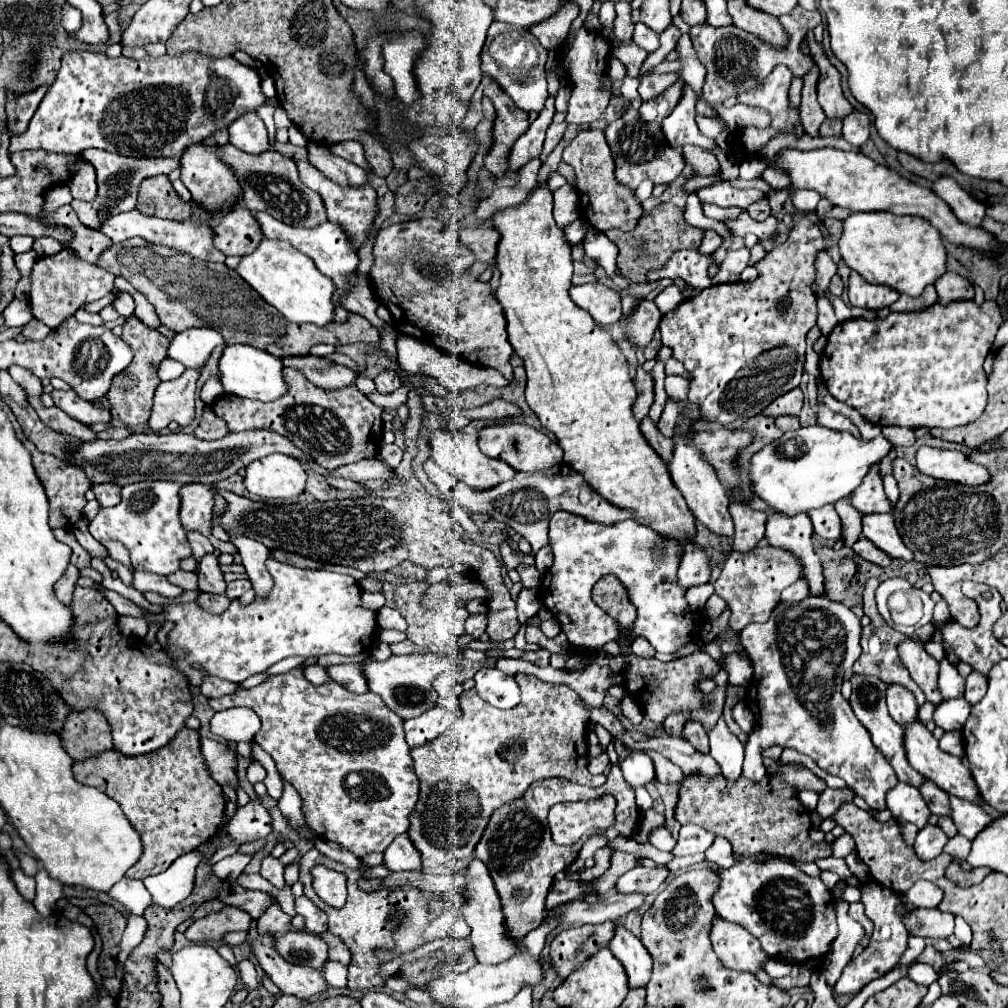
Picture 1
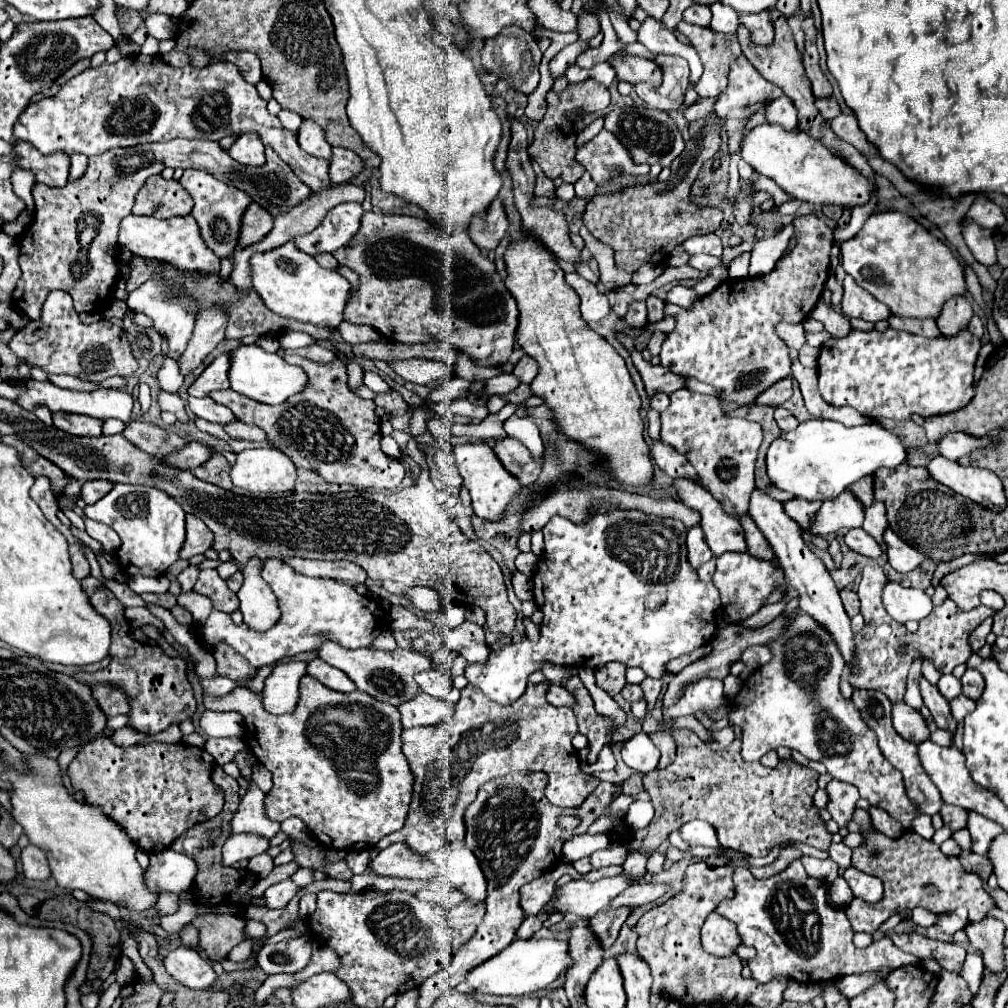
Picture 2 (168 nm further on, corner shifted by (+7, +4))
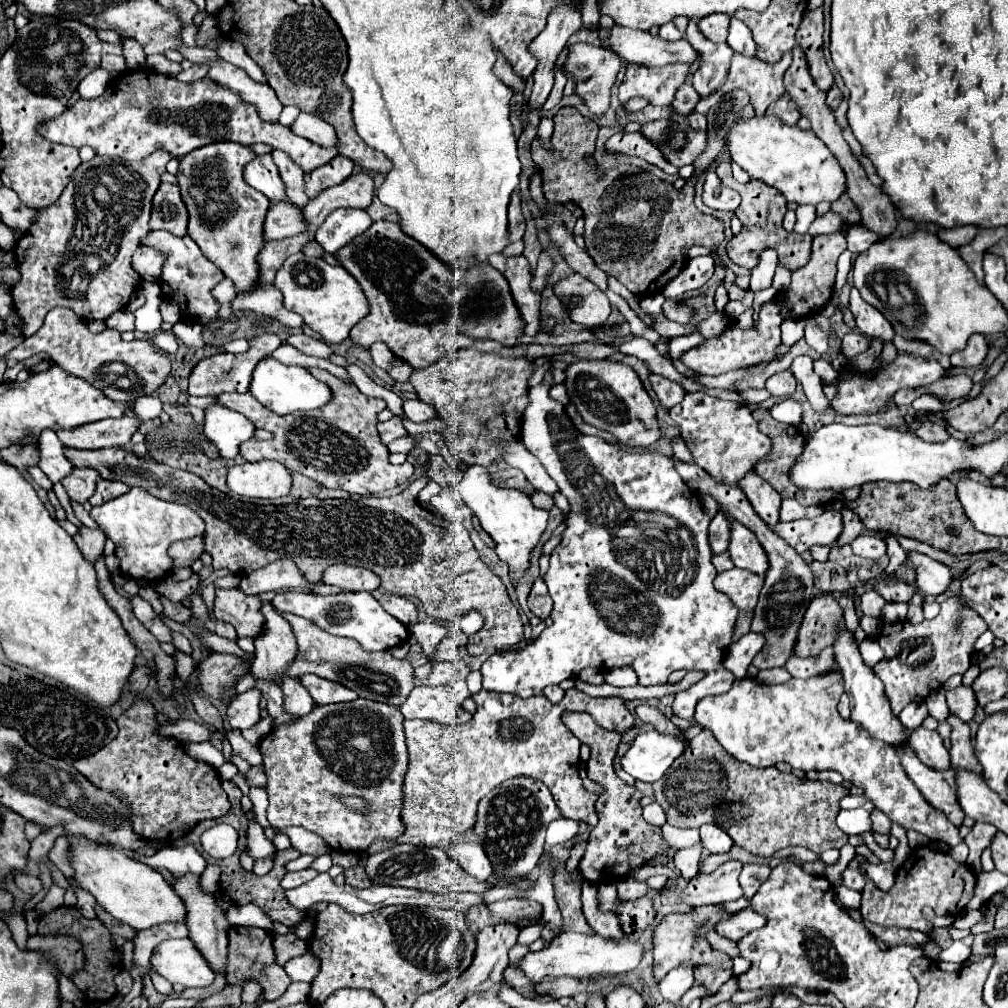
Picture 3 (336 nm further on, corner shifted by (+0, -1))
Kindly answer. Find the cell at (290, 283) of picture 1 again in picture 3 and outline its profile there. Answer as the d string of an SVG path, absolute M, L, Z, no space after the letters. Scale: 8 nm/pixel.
M302 253L290 255L290 259L286 259L286 263L282 265L282 271L278 271L274 283L284 293L284 307L288 311L302 315L304 323L308 327L312 327L316 333L320 333L324 337L324 341L328 341L328 343L342 343L344 339L348 339L350 329L370 313L370 303L368 303L364 291L360 289L360 285L356 283L356 279L344 267L330 265L318 257L306 257Z

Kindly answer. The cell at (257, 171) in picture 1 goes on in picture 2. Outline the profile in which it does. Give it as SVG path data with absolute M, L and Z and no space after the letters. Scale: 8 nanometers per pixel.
M169 140L169 142L159 142L159 144L141 144L135 148L113 148L97 156L89 156L89 166L87 172L81 180L75 184L67 184L63 188L51 188L43 186L37 182L33 186L33 200L35 200L35 214L31 226L17 236L17 244L21 248L19 264L21 264L21 280L13 292L13 304L19 308L23 314L27 314L31 320L41 318L41 308L51 290L65 290L71 294L75 310L77 312L99 312L105 308L109 302L109 286L117 280L119 268L115 266L115 258L105 252L107 246L117 244L117 230L119 230L119 218L127 216L131 212L135 194L143 186L143 182L151 174L161 174L165 166L171 168L199 168L207 170L213 174L217 180L233 184L235 188L251 194L251 200L257 202L261 208L265 208L273 218L279 214L287 214L293 206L309 200L311 190L293 174L293 170L279 158L279 154L267 146L265 148L265 164L263 166L243 166L235 162L227 150L219 146L219 142L211 140Z

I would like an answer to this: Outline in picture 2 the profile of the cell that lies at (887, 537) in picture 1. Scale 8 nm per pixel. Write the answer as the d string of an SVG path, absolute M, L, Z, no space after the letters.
M887 528L883 532L883 542L887 544L887 556L889 556L889 564L897 570L897 572L911 572L915 570L925 558L923 554L919 554L919 550L907 546L897 534L893 534L891 528Z

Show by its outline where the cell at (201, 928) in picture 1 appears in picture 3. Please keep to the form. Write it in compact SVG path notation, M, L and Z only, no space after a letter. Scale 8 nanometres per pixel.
M234 927L230 929L230 943L228 943L228 975L226 975L228 983L232 985L244 985L244 981L258 981L262 991L264 991L264 999L266 1001L276 1001L278 997L284 995L284 991L288 989L288 985L292 983L286 975L286 971L276 965L274 961L274 949L272 949L272 937L268 931L264 929L256 929L256 927Z

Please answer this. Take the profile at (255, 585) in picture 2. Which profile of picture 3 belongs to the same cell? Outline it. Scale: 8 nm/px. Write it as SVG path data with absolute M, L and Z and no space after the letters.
M262 603L262 615L266 619L266 631L254 639L256 655L252 661L252 675L254 679L282 685L288 667L298 655L296 637L286 619L282 619L272 607L272 603Z

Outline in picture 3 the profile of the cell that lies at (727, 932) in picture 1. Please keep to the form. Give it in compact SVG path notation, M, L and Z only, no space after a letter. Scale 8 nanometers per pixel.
M750 907L748 909L742 909L738 913L734 913L730 919L724 919L724 921L718 921L716 923L716 931L732 941L738 941L742 935L754 931L754 929L760 929L766 925L766 917L762 917L760 913L752 911Z

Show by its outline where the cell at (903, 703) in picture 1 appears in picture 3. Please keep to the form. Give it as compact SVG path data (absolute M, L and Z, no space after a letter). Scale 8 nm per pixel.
M924 727L914 729L910 735L910 747L916 753L916 757L922 763L926 763L926 767L932 767L936 771L950 769L950 755L938 731L930 731Z

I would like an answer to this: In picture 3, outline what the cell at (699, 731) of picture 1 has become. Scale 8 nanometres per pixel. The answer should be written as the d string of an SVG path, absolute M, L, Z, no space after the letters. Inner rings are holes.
M702 729L702 731L700 731L700 735L690 743L690 749L688 749L686 753L682 753L682 755L670 765L670 769L664 773L664 777L658 779L652 787L654 787L656 801L658 801L658 803L662 805L662 809L666 811L666 819L668 819L670 825L676 825L676 827L698 827L698 825L702 823L702 819L704 819L704 821L710 819L710 821L714 821L714 823L722 823L722 827L730 833L730 837L734 839L736 845L740 845L740 847L744 847L744 849L748 849L750 853L760 855L760 857L772 857L776 851L780 851L780 849L784 849L784 847L788 847L788 845L802 845L802 847L814 851L816 855L822 855L822 853L828 851L828 849L840 849L842 845L848 843L848 835L846 835L842 829L838 829L838 825L836 825L836 815L838 815L838 811L840 811L840 799L846 797L846 795L850 793L848 787L844 787L844 785L836 785L836 783L830 783L830 781L798 779L794 773L782 773L782 771L778 771L776 767L768 767L768 769L750 767L750 765L746 765L746 763L734 759L724 747L720 747L720 743L718 743L716 737L712 735L712 731L708 731L708 729ZM702 807L712 807L712 811L708 813L708 817L702 817L702 819L700 819L700 817L696 817L696 813L698 813L698 809L702 809Z

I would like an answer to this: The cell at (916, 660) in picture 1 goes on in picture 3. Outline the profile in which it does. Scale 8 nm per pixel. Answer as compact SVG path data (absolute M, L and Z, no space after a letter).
M954 715L948 717L948 723L952 725L952 735L950 735L950 739L952 739L952 749L950 749L952 765L956 769L982 773L982 767L974 755L974 747L972 747L972 739L970 739L970 727L966 723L962 723L960 719L954 719Z

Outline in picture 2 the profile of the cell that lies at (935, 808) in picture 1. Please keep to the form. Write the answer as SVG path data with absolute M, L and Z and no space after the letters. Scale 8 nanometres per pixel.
M943 804L941 810L939 810L941 818L943 818L943 824L953 828L953 830L959 830L959 828L965 828L967 824L967 810L959 808L959 806L951 806L951 804Z

